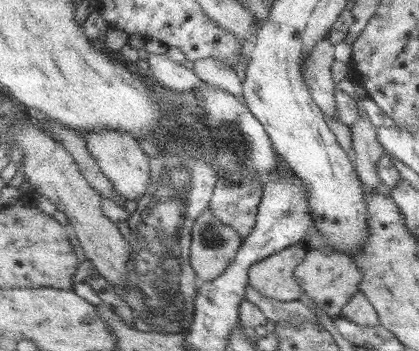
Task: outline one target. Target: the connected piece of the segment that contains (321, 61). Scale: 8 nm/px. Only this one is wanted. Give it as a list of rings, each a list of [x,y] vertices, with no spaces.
[[[325,38],[318,41],[311,50],[310,56],[305,56],[302,72],[311,97],[319,109],[322,109],[322,113],[340,120],[334,100],[337,89],[331,71],[333,60],[335,60],[333,53],[334,45],[331,45],[331,42]]]

